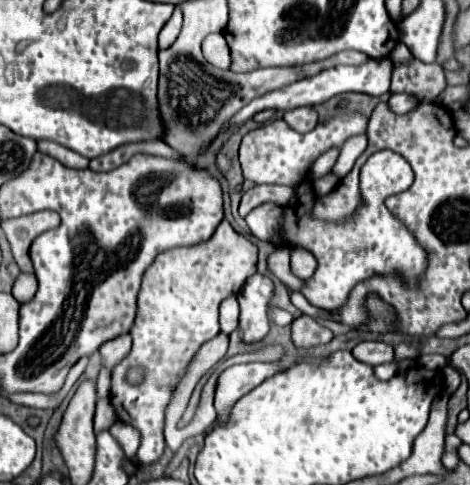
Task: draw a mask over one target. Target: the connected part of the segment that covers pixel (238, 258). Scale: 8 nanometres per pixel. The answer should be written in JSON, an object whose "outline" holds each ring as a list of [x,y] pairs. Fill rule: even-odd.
{"outline":[[[224,219],[216,233],[212,235],[210,241],[192,245],[192,247],[176,247],[160,253],[154,263],[146,269],[142,275],[142,289],[138,295],[138,315],[136,321],[130,329],[132,335],[132,349],[130,353],[114,367],[112,371],[112,389],[110,389],[110,401],[114,403],[116,399],[116,413],[120,421],[132,423],[142,435],[140,449],[136,453],[136,463],[138,465],[150,465],[160,459],[164,451],[164,409],[172,397],[174,383],[182,377],[186,371],[188,363],[196,355],[202,343],[210,341],[212,337],[218,335],[220,325],[218,325],[218,305],[222,299],[236,295],[240,287],[246,283],[248,277],[252,277],[257,272],[258,249],[249,239],[244,239],[238,235],[232,225]],[[142,365],[146,369],[146,377],[140,385],[128,385],[126,381],[126,371],[128,367]]]}

